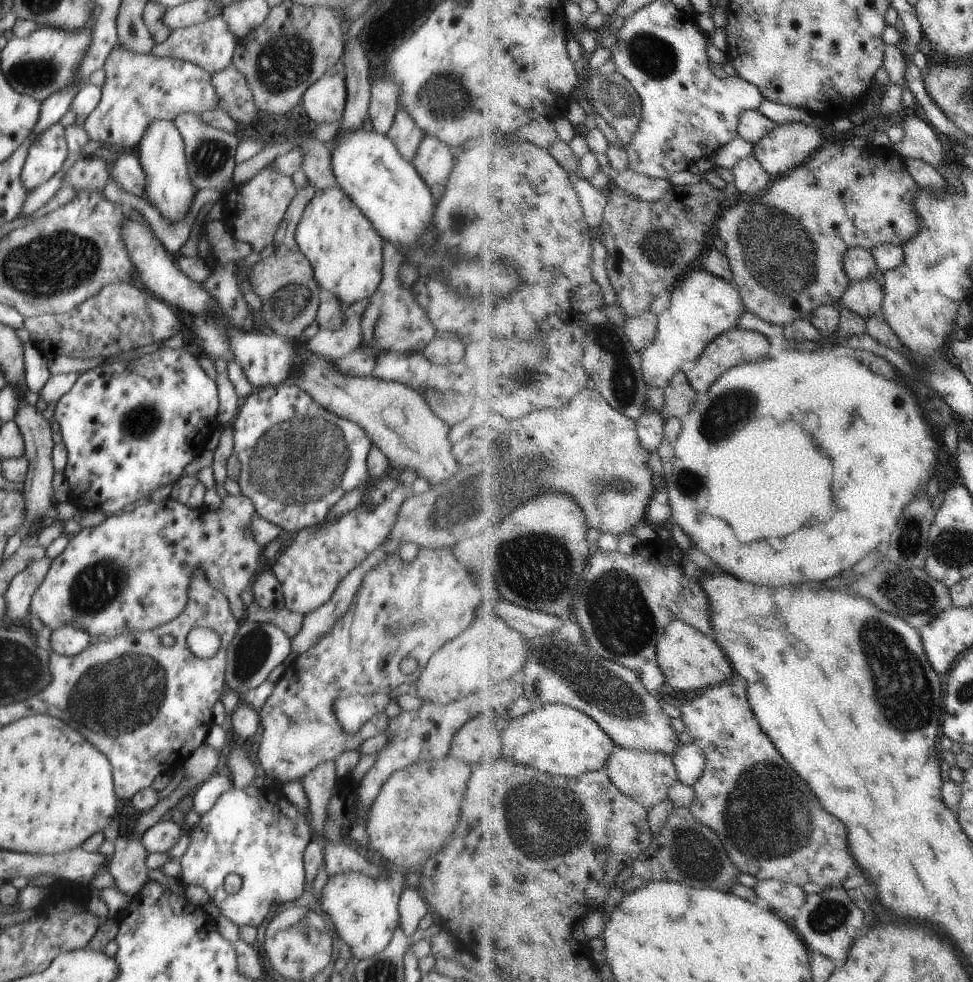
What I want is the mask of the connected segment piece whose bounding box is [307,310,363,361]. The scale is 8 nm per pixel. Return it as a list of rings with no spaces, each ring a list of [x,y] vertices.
[[[349,311],[349,316],[344,318],[344,326],[340,330],[329,331],[319,329],[318,334],[307,339],[307,341],[308,350],[312,354],[322,356],[322,358],[328,358],[328,360],[332,361],[338,360],[338,358],[344,358],[347,354],[358,350],[358,347],[363,346],[361,318],[358,315],[358,311]]]

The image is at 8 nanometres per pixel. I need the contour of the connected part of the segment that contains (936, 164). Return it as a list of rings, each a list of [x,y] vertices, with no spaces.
[[[908,114],[902,122],[904,130],[906,130],[906,138],[899,142],[895,149],[905,159],[919,158],[929,164],[933,169],[940,170],[945,168],[942,162],[942,144],[938,138],[938,131],[929,124],[924,116],[916,116]]]

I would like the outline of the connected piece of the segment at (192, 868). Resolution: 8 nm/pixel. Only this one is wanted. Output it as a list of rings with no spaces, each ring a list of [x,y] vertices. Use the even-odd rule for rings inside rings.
[[[266,787],[262,789],[258,789],[258,792],[254,796],[250,796],[246,794],[243,790],[232,788],[232,790],[228,790],[228,792],[224,792],[218,800],[216,800],[216,804],[212,806],[212,810],[208,810],[206,814],[202,815],[200,818],[200,822],[196,824],[195,827],[190,829],[189,839],[190,844],[188,844],[188,849],[185,854],[180,859],[180,864],[182,867],[182,872],[180,872],[179,880],[185,885],[196,885],[201,886],[206,890],[208,896],[212,901],[216,903],[216,906],[220,908],[221,914],[226,916],[229,920],[234,922],[237,926],[260,926],[264,919],[267,918],[268,912],[272,907],[272,904],[280,902],[294,902],[297,898],[300,898],[302,894],[304,894],[304,854],[306,854],[306,847],[310,844],[312,836],[312,828],[309,821],[309,814],[299,814],[298,810],[294,807],[294,804],[288,800],[288,798],[284,796],[278,796],[274,792],[270,792]],[[228,874],[238,874],[242,879],[242,885],[240,890],[235,894],[226,893],[224,889],[224,878],[228,876]]]

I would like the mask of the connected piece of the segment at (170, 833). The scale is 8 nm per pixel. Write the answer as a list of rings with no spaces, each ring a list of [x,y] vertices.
[[[173,820],[158,821],[148,828],[141,837],[148,853],[168,853],[180,839],[181,826]]]

